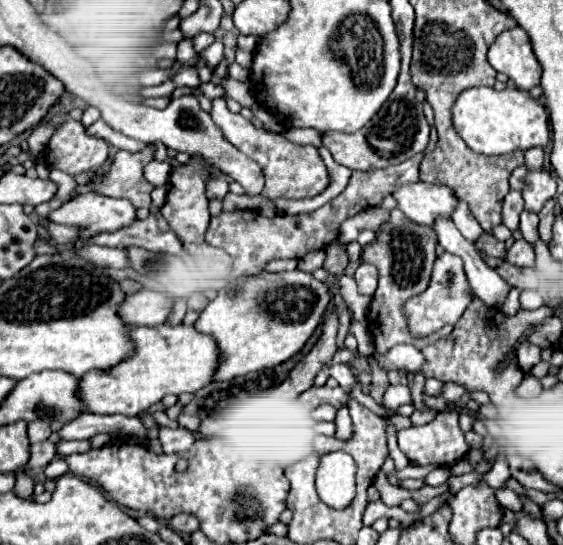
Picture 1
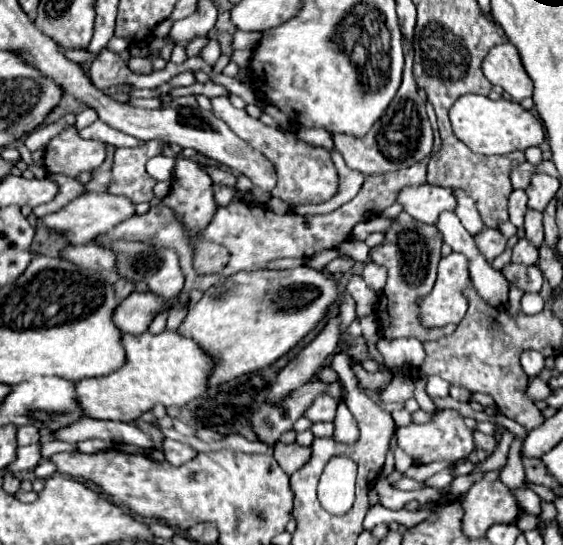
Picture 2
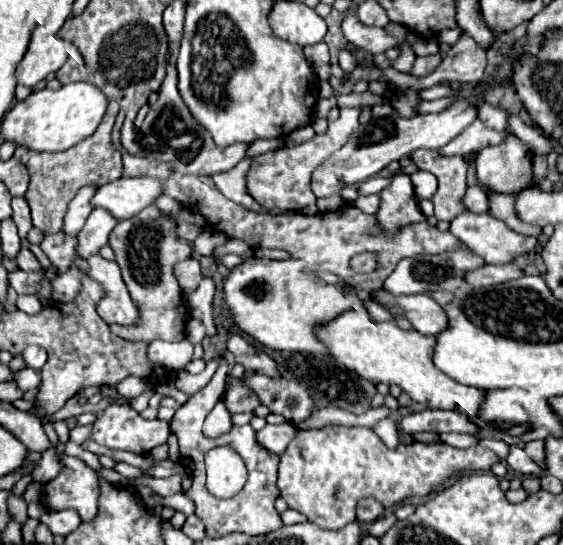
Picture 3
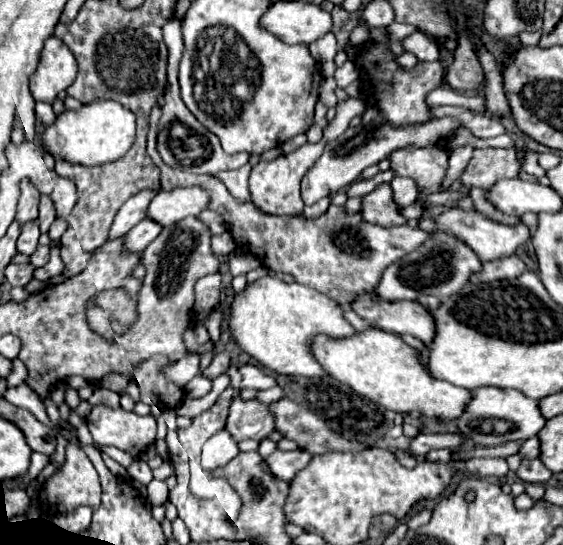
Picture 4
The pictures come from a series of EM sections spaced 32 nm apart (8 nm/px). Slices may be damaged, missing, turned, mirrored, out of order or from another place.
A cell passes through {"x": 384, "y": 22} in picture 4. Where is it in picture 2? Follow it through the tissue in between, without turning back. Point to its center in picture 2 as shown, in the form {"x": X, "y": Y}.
{"x": 186, "y": 6}

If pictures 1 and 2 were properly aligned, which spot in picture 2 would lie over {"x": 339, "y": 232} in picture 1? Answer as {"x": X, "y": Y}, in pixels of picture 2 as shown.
{"x": 349, "y": 236}

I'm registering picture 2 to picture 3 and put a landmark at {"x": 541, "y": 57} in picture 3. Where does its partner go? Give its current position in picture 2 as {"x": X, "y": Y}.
{"x": 38, "y": 72}

